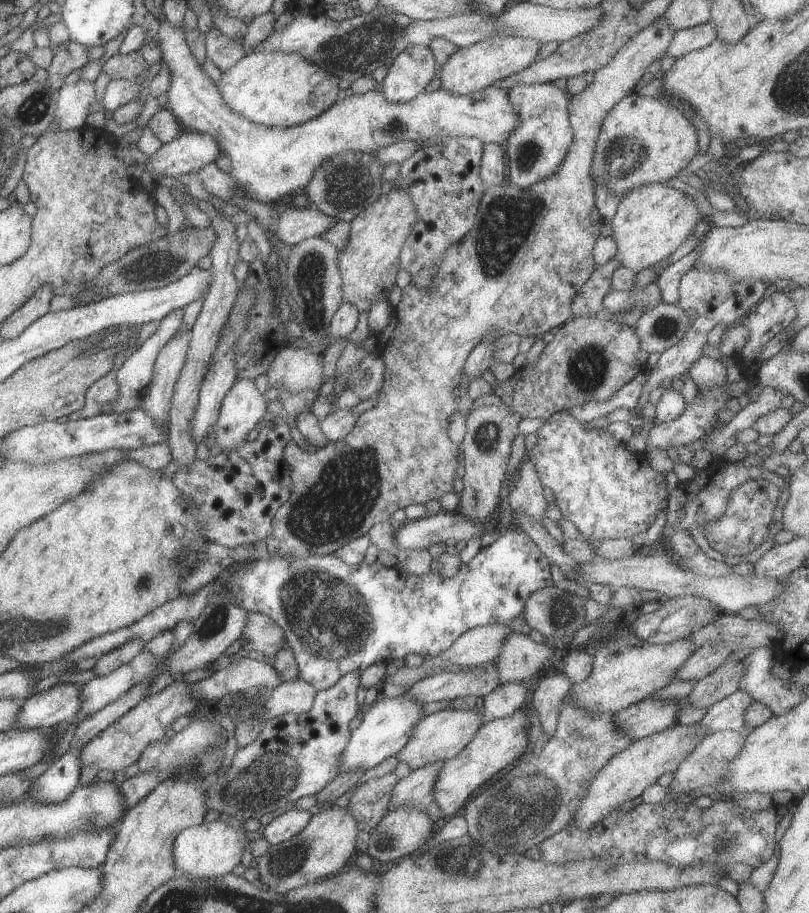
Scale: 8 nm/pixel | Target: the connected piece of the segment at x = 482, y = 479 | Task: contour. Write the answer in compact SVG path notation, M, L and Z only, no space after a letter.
M479 406L467 416L467 432L460 449L464 454L461 476L464 481L458 510L468 520L484 522L485 518L498 512L502 502L500 488L502 482L509 477L508 462L512 450L512 442L519 434L521 416L508 406Z

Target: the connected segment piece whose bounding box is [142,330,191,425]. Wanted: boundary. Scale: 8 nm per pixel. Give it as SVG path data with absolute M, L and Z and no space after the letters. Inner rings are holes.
M177 332L160 350L151 383L146 388L142 408L161 425L169 422L171 398L187 357L190 332Z

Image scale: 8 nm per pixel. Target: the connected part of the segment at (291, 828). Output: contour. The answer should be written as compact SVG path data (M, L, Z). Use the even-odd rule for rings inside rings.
M292 806L280 811L277 816L265 826L263 836L270 845L277 845L304 830L310 820L310 811L298 810Z

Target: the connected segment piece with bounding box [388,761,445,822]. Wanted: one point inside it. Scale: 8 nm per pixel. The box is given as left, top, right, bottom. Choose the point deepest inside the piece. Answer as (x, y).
(417, 789)

